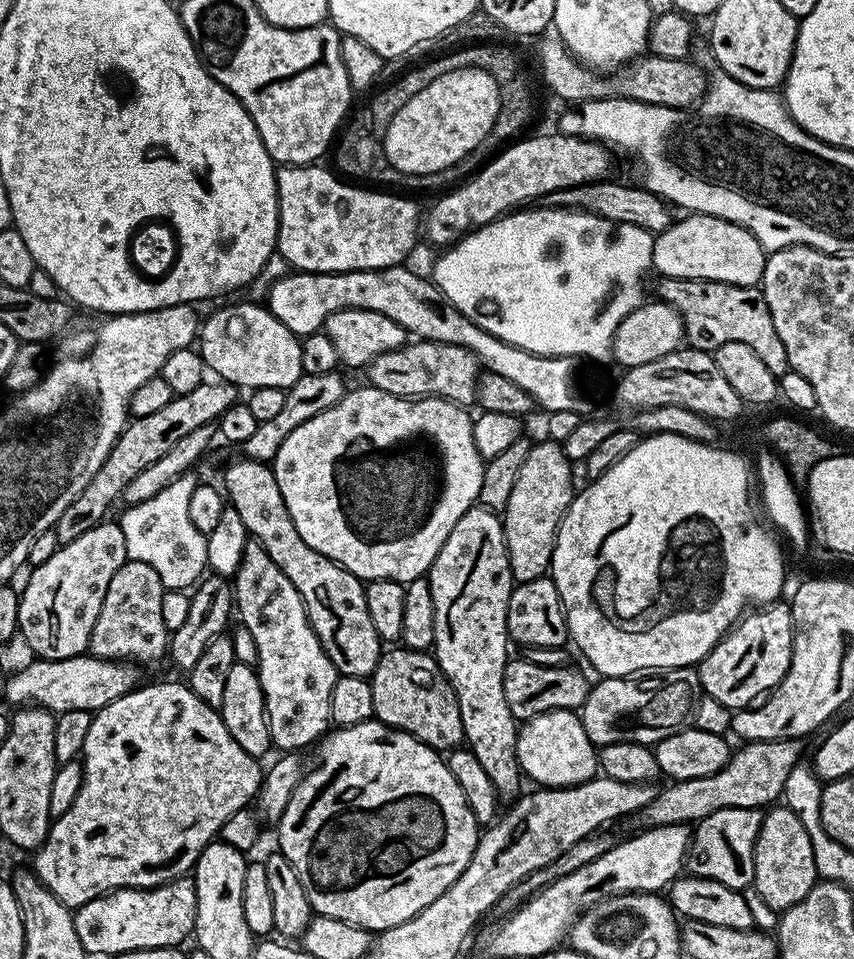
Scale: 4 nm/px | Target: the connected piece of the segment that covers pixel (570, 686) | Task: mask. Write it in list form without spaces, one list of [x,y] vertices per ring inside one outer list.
[[[527,658],[509,659],[504,668],[502,690],[506,690],[506,706],[510,706],[510,714],[517,722],[533,720],[543,712],[579,710],[584,707],[588,697],[590,680],[587,680],[576,668],[567,668],[564,664],[545,662],[535,664]]]

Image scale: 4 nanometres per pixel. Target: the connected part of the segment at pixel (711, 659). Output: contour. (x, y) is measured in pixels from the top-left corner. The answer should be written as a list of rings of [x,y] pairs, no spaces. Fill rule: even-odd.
[[[773,602],[749,611],[700,661],[698,671],[703,695],[718,698],[722,706],[733,710],[759,701],[788,673],[792,665],[793,635],[792,610],[787,603]]]

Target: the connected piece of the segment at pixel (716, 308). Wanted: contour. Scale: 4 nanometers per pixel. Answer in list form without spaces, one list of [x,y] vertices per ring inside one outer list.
[[[669,276],[659,282],[656,292],[660,296],[657,297],[678,310],[684,322],[684,335],[691,347],[700,352],[715,353],[716,348],[726,342],[746,342],[746,346],[766,362],[770,374],[779,378],[789,371],[786,346],[782,346],[778,330],[774,330],[770,306],[766,306],[766,298],[759,287],[747,288],[713,280],[679,280]]]

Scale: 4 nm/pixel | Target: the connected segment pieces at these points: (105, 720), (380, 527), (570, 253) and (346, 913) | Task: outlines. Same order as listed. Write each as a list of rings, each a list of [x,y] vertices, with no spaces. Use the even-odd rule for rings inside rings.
[[[187,683],[180,684],[148,684],[127,692],[122,698],[110,702],[105,708],[95,713],[86,733],[82,751],[84,777],[80,779],[78,798],[74,798],[74,806],[66,810],[66,814],[55,817],[49,829],[48,837],[39,848],[35,849],[36,864],[34,871],[44,885],[63,902],[67,908],[77,909],[94,898],[104,896],[114,888],[153,888],[176,880],[180,876],[189,875],[196,867],[196,859],[200,849],[219,833],[220,827],[228,821],[228,816],[238,810],[249,807],[253,803],[256,791],[260,788],[262,768],[259,768],[257,757],[246,754],[234,738],[230,738],[230,730],[222,722],[217,709],[206,706],[202,698],[198,698]]]
[[[363,386],[357,392],[349,391],[330,410],[322,410],[314,418],[302,422],[282,446],[278,446],[276,457],[270,461],[274,478],[278,482],[278,490],[282,490],[282,498],[286,502],[286,510],[290,510],[290,518],[294,518],[294,526],[298,526],[298,534],[302,534],[302,542],[318,554],[340,564],[347,572],[354,574],[365,582],[369,580],[393,580],[407,586],[412,580],[423,577],[431,568],[434,558],[438,558],[438,550],[450,538],[450,530],[458,526],[458,518],[466,514],[479,501],[480,487],[485,461],[478,454],[478,446],[474,446],[473,417],[468,416],[467,407],[449,400],[441,400],[439,396],[423,398],[405,398],[386,394],[371,386]]]
[[[543,206],[537,208],[538,210],[526,208],[507,213],[485,228],[478,228],[456,240],[445,251],[449,252],[437,262],[436,269],[430,272],[431,279],[440,287],[440,293],[444,295],[444,298],[451,302],[459,312],[466,314],[466,318],[470,318],[482,330],[502,338],[502,342],[510,342],[522,350],[530,350],[539,356],[570,356],[573,358],[589,356],[592,360],[604,360],[608,356],[609,359],[613,355],[614,334],[618,330],[622,318],[626,318],[626,314],[634,311],[645,299],[642,280],[646,270],[651,269],[655,235],[642,230],[641,227],[632,226],[630,223],[619,224],[614,230],[614,226],[609,220],[604,220],[579,209],[546,208]]]
[[[373,718],[366,722],[358,722],[354,726],[337,727],[335,730],[329,731],[319,741],[319,748],[320,765],[317,768],[309,767],[305,771],[294,794],[290,794],[290,802],[280,819],[278,851],[294,866],[315,915],[338,918],[342,922],[357,924],[373,934],[379,934],[386,931],[387,928],[393,928],[414,918],[414,914],[418,914],[423,908],[430,906],[430,902],[434,902],[434,898],[438,898],[438,894],[445,892],[464,873],[474,854],[476,844],[480,840],[481,829],[466,802],[466,794],[462,794],[462,786],[458,786],[458,782],[454,782],[454,774],[450,774],[445,757],[436,749],[426,746],[421,740],[402,730],[386,726],[380,720]]]

